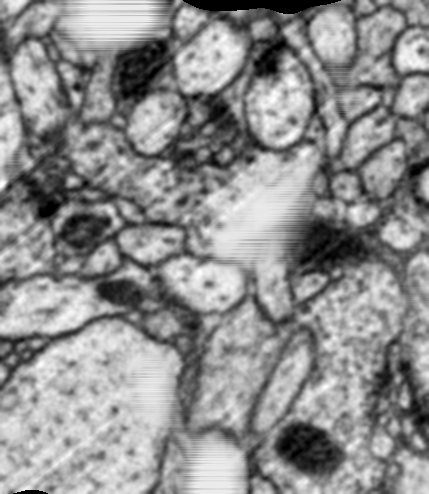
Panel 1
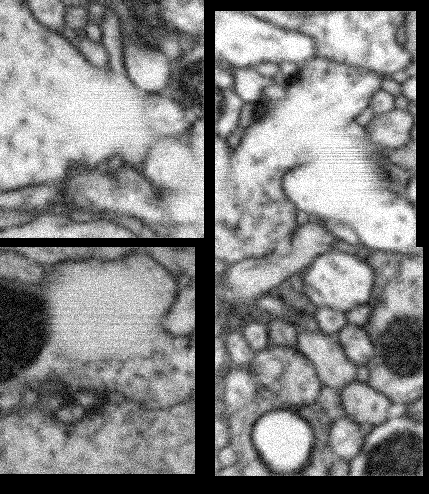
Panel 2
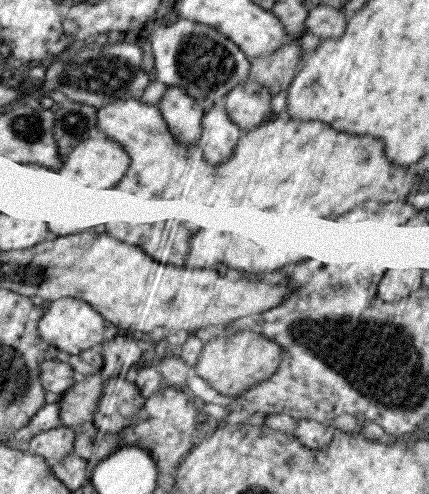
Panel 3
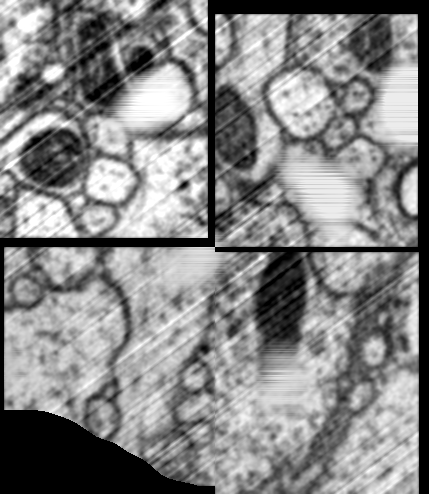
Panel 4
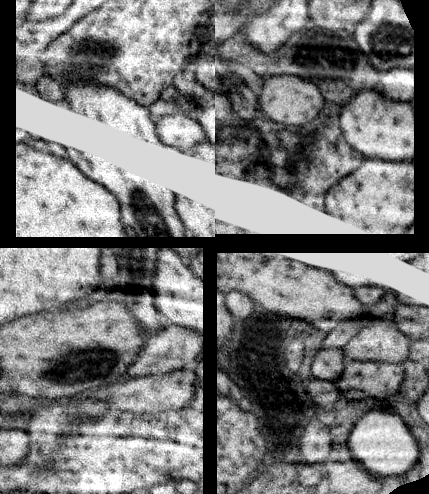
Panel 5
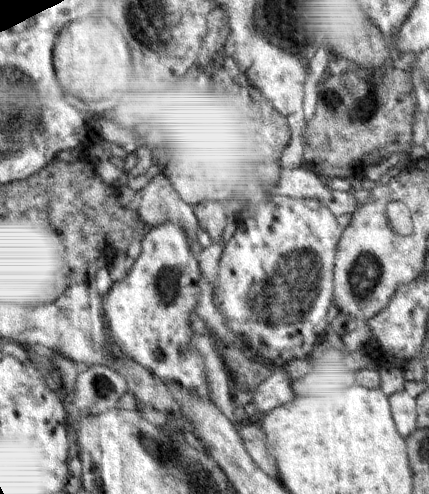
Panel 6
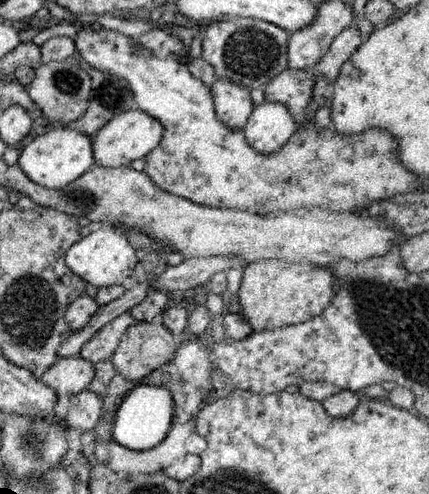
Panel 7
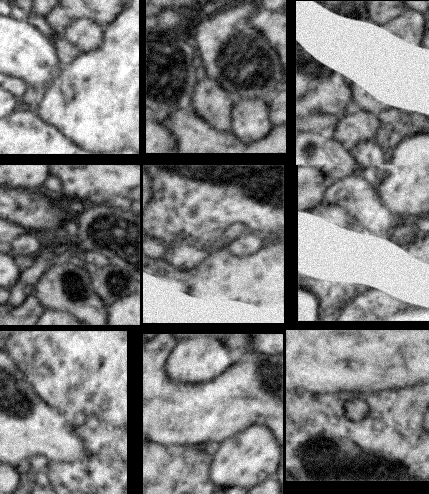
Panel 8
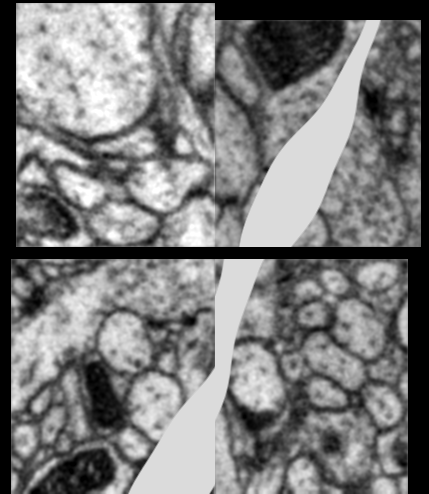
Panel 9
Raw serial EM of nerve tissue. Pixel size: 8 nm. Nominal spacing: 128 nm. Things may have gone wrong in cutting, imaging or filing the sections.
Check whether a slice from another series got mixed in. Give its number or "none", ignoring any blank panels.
6

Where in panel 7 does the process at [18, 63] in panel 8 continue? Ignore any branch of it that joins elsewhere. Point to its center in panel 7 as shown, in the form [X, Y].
[282, 1]

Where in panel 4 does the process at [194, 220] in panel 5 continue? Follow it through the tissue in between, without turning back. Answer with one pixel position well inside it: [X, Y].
[106, 132]

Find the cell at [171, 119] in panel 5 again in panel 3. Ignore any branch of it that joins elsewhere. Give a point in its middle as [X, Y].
[248, 104]

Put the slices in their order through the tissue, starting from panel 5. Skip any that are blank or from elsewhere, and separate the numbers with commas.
5, 1, 9, 2, 7, 3, 8, 4

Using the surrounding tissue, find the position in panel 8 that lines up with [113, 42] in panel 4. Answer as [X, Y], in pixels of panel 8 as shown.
[110, 248]

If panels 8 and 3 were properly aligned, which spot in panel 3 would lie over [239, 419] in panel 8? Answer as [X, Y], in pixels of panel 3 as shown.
[60, 284]

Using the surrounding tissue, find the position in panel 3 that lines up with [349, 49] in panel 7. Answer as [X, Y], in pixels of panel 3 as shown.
[304, 56]

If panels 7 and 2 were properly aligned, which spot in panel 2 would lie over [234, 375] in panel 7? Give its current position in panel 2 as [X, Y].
[185, 385]

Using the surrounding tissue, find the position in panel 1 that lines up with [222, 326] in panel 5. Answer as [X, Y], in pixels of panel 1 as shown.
[269, 262]

